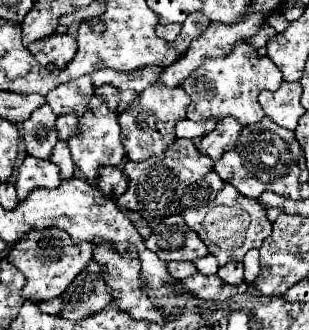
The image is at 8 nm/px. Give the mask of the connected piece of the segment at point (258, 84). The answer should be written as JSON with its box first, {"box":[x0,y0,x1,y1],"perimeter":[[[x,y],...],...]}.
{"box":[182,41,282,125],"perimeter":[[[240,41],[226,57],[206,61],[182,81],[184,91],[192,99],[192,103],[188,105],[188,119],[190,121],[204,121],[204,119],[220,121],[232,115],[242,125],[256,123],[264,117],[264,111],[258,105],[260,91],[266,91],[266,89],[276,91],[280,83],[282,83],[280,69],[268,57],[260,57],[256,47]]]}

